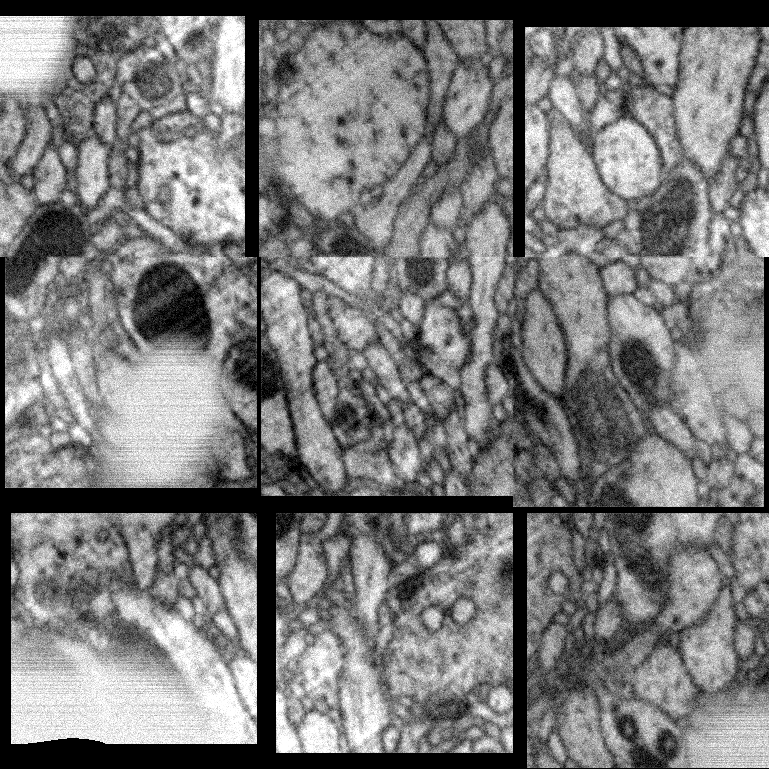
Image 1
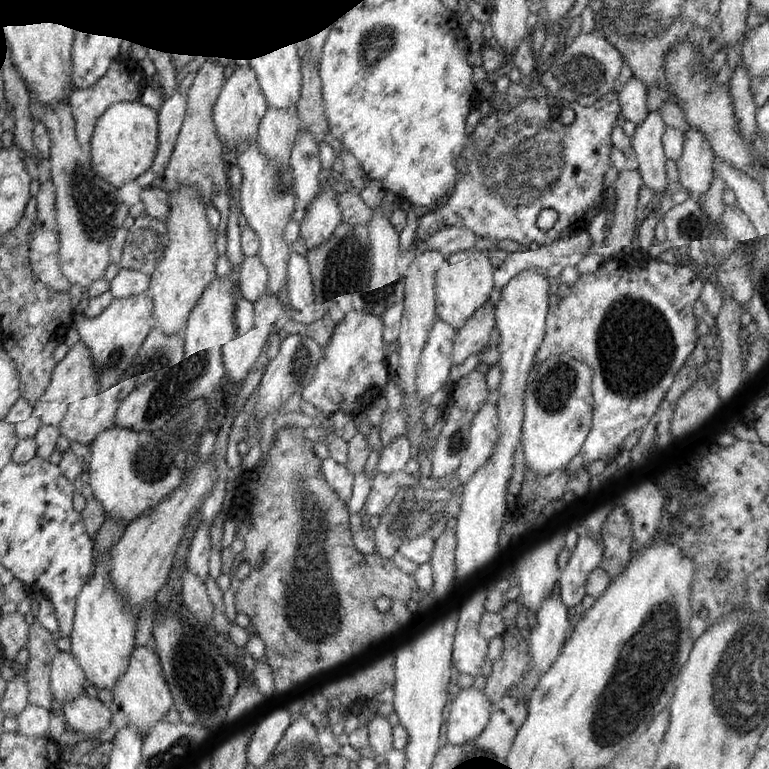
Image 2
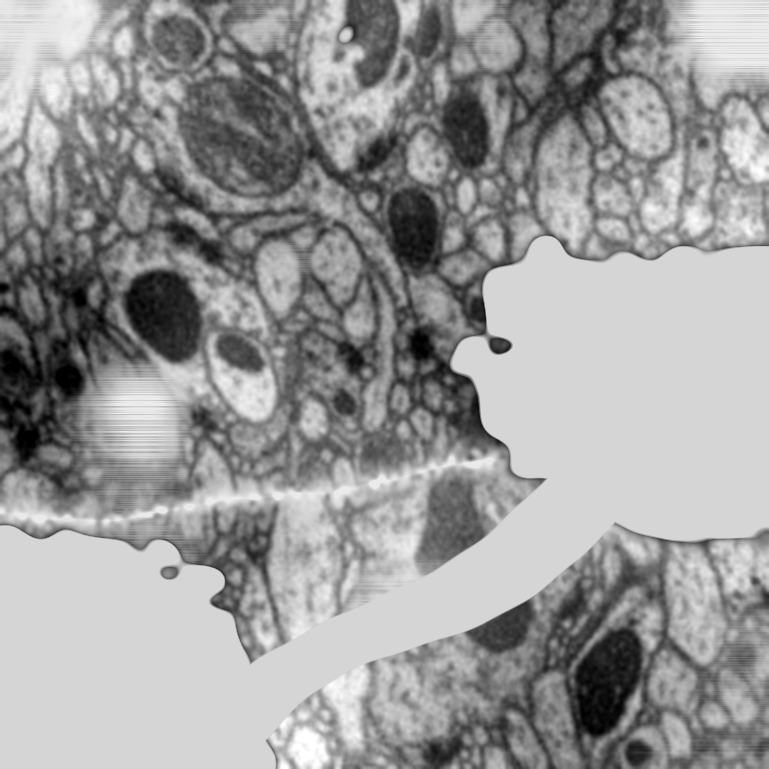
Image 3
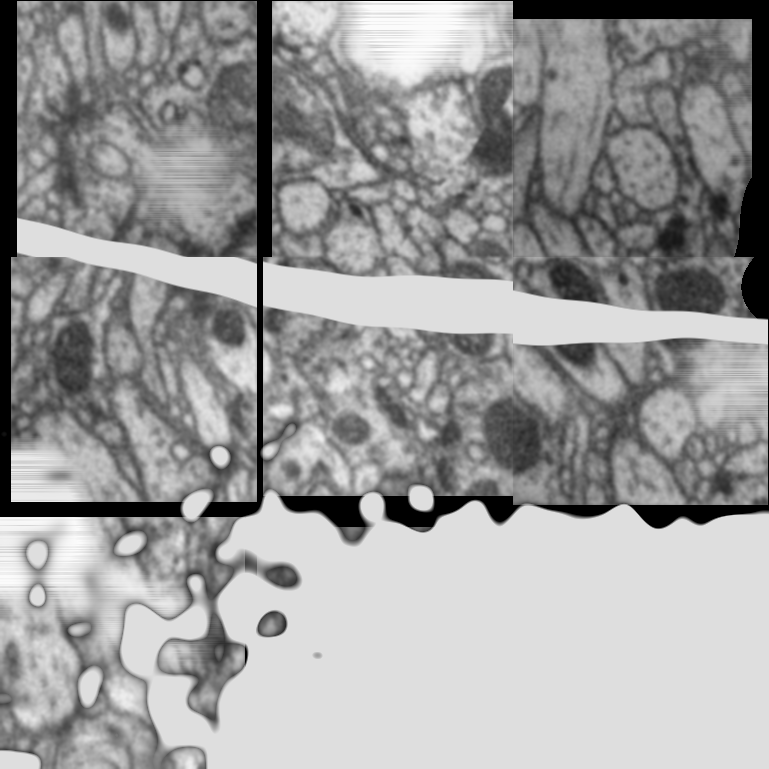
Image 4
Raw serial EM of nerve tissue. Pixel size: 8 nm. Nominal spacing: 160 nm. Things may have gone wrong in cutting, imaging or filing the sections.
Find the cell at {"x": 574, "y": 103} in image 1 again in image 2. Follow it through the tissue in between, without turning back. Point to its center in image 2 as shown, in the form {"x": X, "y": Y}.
{"x": 170, "y": 118}

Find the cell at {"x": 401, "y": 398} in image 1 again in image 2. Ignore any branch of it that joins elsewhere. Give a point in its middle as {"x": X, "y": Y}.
{"x": 435, "y": 367}

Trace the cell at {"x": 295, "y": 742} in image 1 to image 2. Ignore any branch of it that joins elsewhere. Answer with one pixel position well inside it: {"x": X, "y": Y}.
{"x": 546, "y": 639}

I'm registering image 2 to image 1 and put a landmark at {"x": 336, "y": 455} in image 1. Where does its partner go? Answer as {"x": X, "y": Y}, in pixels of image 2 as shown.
{"x": 471, "y": 489}

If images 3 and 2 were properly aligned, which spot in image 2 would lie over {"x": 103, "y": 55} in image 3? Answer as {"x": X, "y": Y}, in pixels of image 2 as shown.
{"x": 647, "y": 100}

